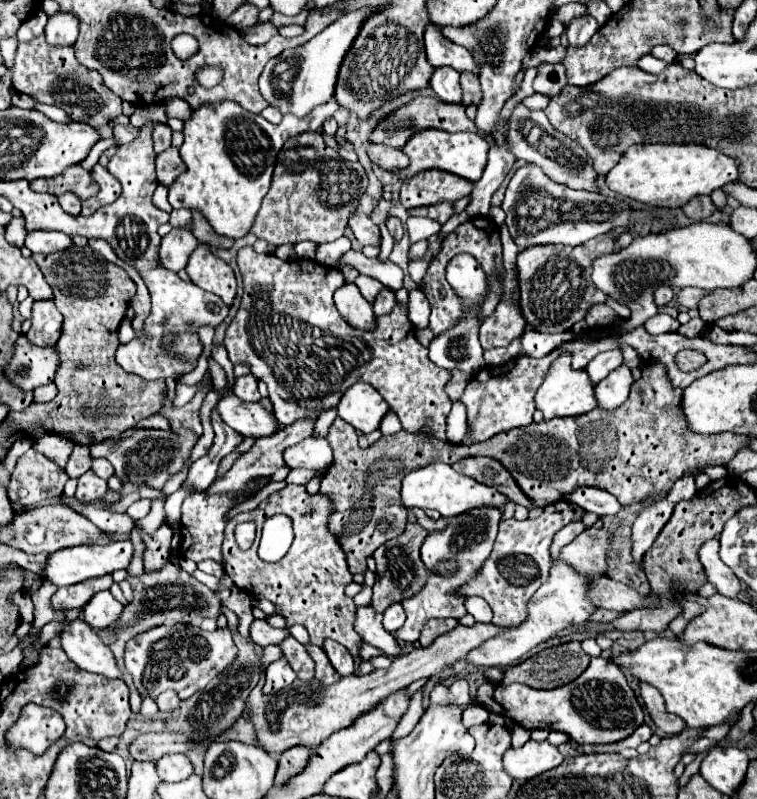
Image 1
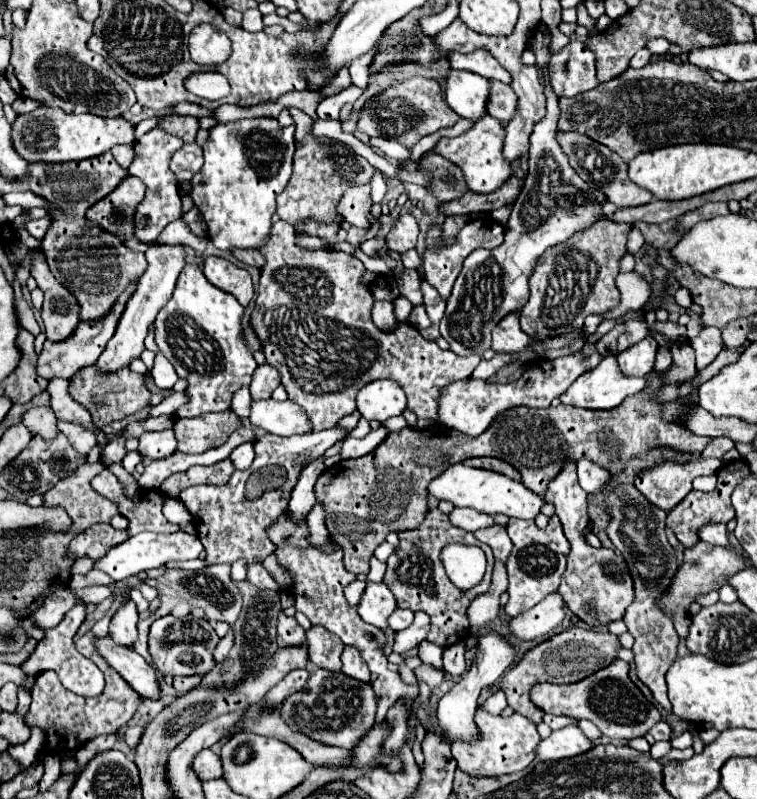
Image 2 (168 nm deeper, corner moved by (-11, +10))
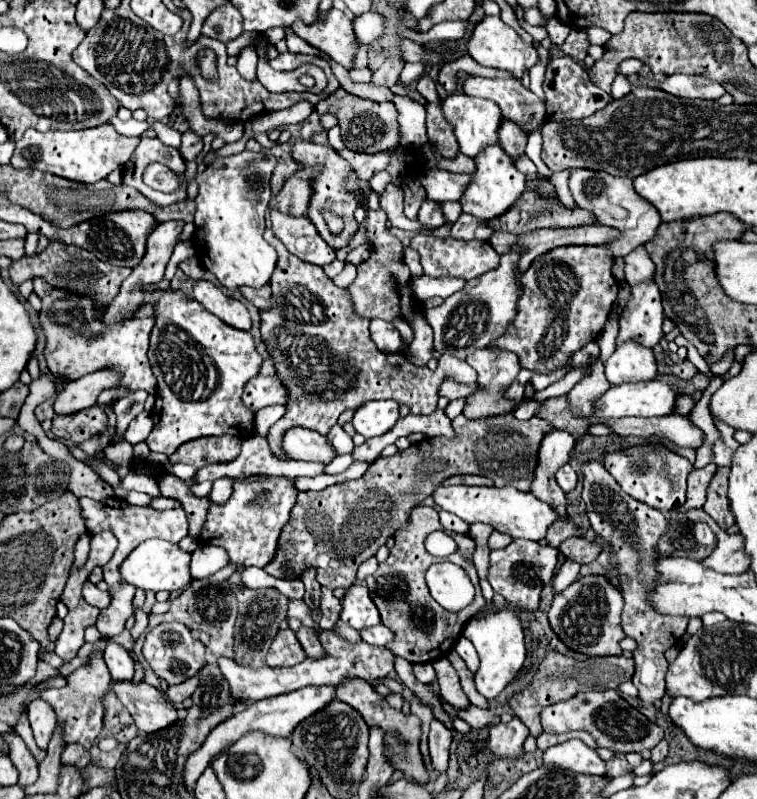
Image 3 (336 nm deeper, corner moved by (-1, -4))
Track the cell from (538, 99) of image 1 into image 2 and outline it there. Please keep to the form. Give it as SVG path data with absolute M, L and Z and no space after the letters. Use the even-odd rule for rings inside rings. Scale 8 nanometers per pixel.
M547 84L547 114L535 124L529 136L529 174L525 186L515 200L509 224L505 228L505 242L495 250L475 250L467 256L459 278L447 298L447 310L441 318L441 336L459 356L481 354L491 348L491 330L507 314L521 310L529 298L529 278L541 258L543 250L561 244L577 230L597 222L601 206L607 200L603 192L593 190L569 166L567 154L557 146L557 96Z

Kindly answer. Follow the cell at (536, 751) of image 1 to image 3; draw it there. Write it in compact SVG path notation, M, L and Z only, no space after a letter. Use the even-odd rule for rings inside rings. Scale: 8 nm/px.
M567 740L547 748L543 752L543 764L581 774L597 774L597 776L607 774L605 762L595 754L595 750L591 750L581 740Z

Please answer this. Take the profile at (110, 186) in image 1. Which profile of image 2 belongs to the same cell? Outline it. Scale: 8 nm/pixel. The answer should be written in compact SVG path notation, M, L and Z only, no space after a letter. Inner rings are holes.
M127 176L107 198L99 200L87 210L87 220L97 222L105 232L117 236L121 242L131 240L135 232L135 210L145 198L145 184Z

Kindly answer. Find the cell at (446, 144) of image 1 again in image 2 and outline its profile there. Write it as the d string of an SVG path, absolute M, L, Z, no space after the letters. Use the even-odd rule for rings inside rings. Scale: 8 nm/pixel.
M487 116L487 118L479 120L465 134L461 134L457 138L443 138L443 140L439 140L439 144L435 146L435 152L439 156L447 158L449 162L453 162L463 172L463 178L465 178L467 188L471 192L489 194L489 192L499 190L513 176L513 166L503 156L503 142L505 142L505 128L503 128L503 124L497 118Z

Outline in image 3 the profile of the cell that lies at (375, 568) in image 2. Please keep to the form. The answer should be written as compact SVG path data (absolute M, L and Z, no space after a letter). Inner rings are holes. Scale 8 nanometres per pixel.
M369 558L365 560L361 566L359 566L359 572L357 572L357 582L365 582L367 576L371 576L375 570L377 570L377 560L375 558Z

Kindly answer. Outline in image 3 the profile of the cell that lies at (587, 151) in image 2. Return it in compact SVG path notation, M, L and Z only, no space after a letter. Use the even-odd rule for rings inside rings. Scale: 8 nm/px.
M569 168L567 172L569 172L569 190L571 190L571 196L577 202L577 206L591 210L599 224L613 226L623 232L623 236L619 240L613 240L607 244L615 256L627 256L639 244L645 244L655 236L655 230L661 224L659 212L645 198L637 196L629 178L619 178L619 176L601 172L601 170L595 172L595 170L587 170L587 168L581 168L581 170Z

